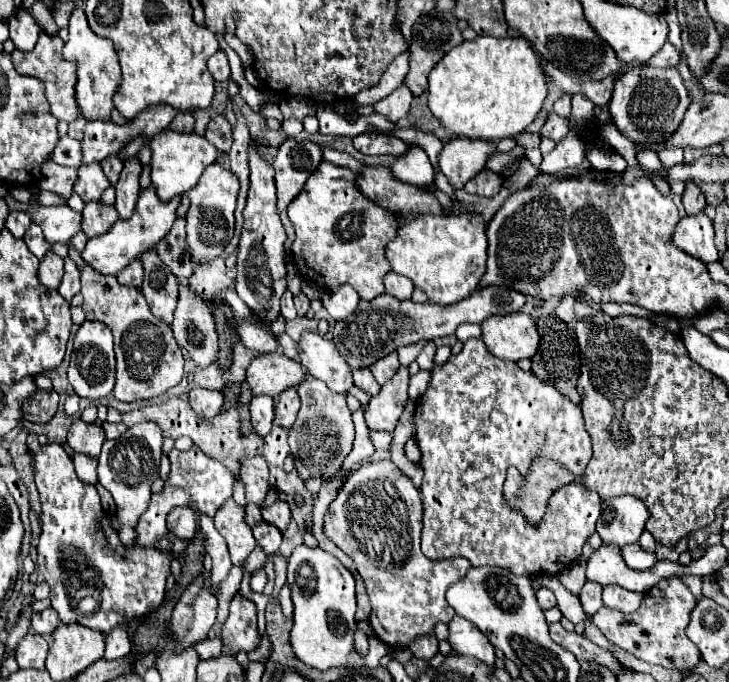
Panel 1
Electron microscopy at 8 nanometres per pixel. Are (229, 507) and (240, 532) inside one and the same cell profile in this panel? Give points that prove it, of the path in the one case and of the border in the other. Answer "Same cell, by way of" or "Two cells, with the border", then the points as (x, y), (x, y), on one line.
Same cell, by way of (234, 522)

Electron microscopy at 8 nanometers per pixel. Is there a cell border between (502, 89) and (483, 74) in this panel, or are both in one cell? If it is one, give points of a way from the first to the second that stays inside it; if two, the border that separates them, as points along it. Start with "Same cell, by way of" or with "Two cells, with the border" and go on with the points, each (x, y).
Same cell, by way of (495, 80)

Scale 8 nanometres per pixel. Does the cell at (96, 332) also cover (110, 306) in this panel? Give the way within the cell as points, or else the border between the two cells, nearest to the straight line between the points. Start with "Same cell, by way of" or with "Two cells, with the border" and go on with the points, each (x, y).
Two cells, with the border (86, 319), (102, 322), (104, 325), (107, 325), (111, 329), (114, 338), (114, 353), (116, 356), (116, 382), (115, 387), (112, 391), (112, 395)

